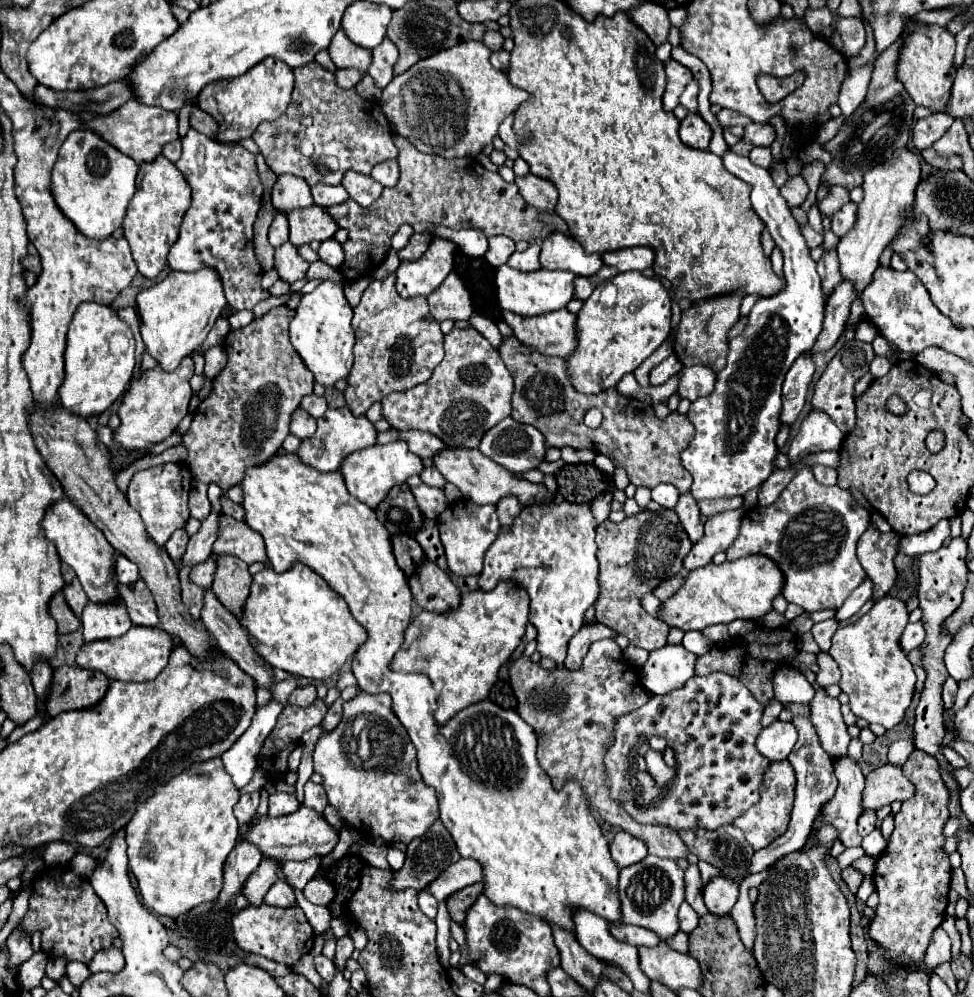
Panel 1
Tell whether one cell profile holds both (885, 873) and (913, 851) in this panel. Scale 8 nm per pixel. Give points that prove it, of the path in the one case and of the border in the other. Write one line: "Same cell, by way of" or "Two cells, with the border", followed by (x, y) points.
Same cell, by way of (898, 860)

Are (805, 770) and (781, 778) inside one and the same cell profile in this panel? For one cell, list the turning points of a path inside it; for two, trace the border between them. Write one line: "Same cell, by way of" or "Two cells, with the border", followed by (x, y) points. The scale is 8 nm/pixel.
Two cells, with the border (755, 851), (766, 848), (766, 846), (776, 841), (776, 838), (779, 838), (788, 829), (793, 803), (795, 802), (797, 784), (795, 770), (788, 759)

